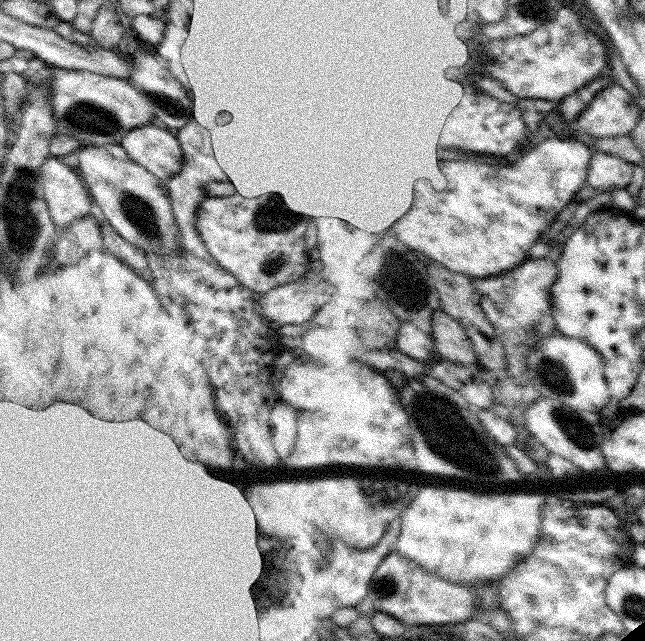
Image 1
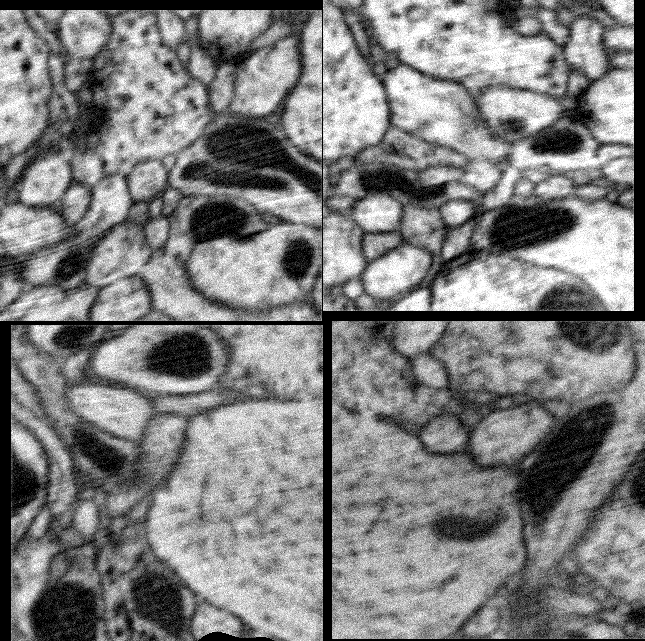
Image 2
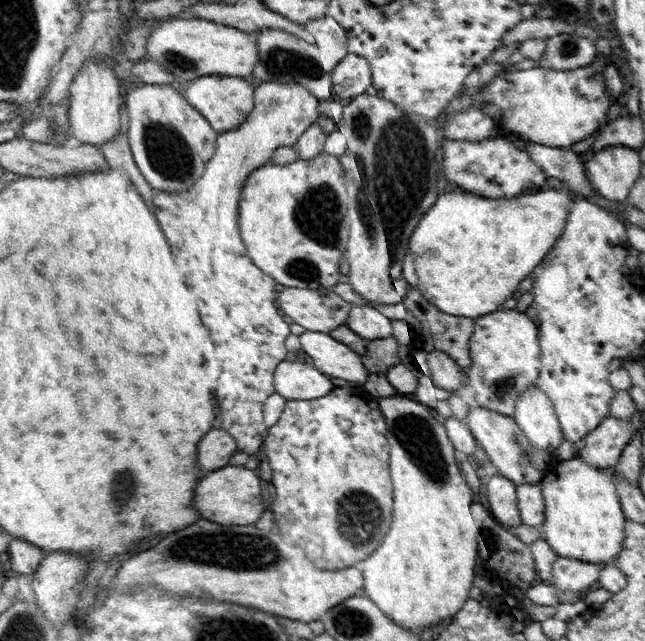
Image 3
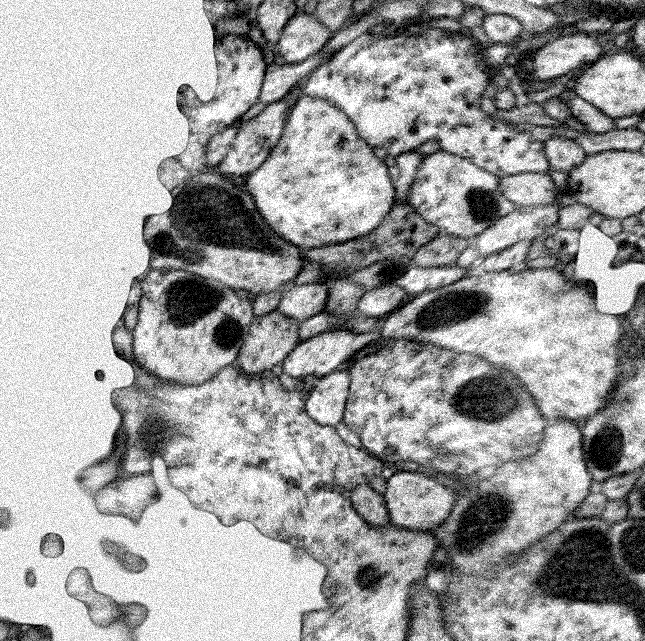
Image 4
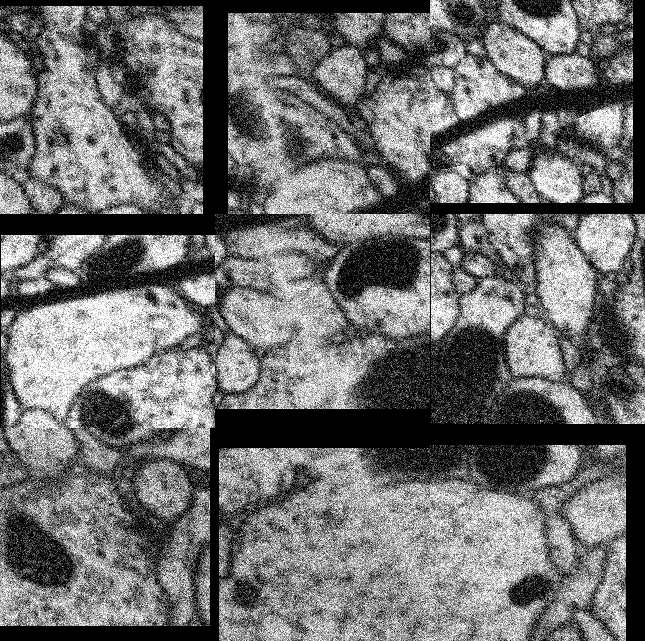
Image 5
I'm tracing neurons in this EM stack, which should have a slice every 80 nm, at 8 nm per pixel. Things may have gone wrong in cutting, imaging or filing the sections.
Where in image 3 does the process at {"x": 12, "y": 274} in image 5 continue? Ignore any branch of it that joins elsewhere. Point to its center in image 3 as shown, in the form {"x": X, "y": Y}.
{"x": 535, "y": 415}

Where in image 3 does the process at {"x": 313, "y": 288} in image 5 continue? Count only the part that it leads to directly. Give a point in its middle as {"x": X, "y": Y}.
{"x": 323, "y": 313}

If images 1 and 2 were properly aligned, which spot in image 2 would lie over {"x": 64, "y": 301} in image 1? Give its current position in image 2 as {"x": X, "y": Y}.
{"x": 206, "y": 477}

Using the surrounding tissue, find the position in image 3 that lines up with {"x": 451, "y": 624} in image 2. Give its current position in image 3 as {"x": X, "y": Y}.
{"x": 18, "y": 537}

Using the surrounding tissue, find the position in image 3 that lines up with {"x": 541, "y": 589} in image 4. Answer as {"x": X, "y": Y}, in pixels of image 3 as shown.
{"x": 186, "y": 616}

